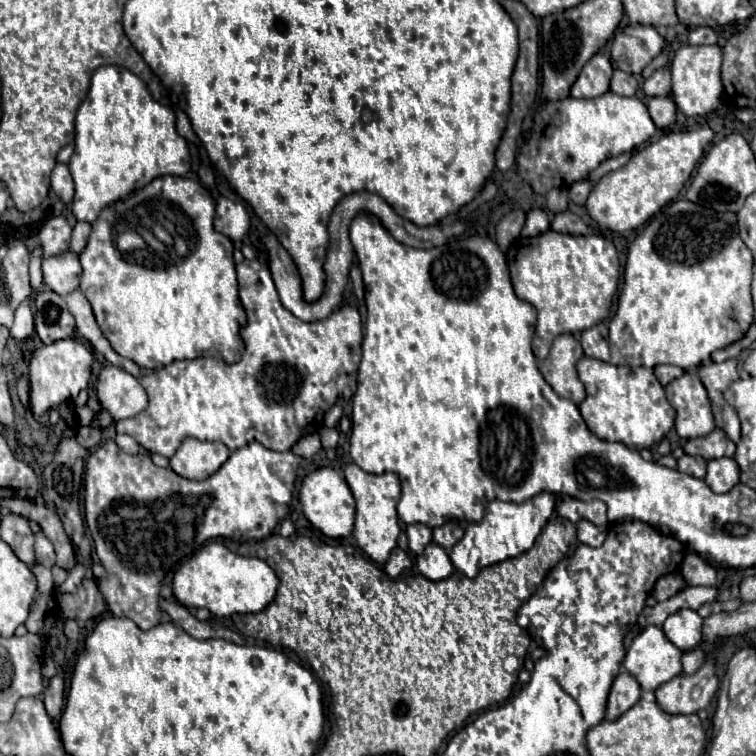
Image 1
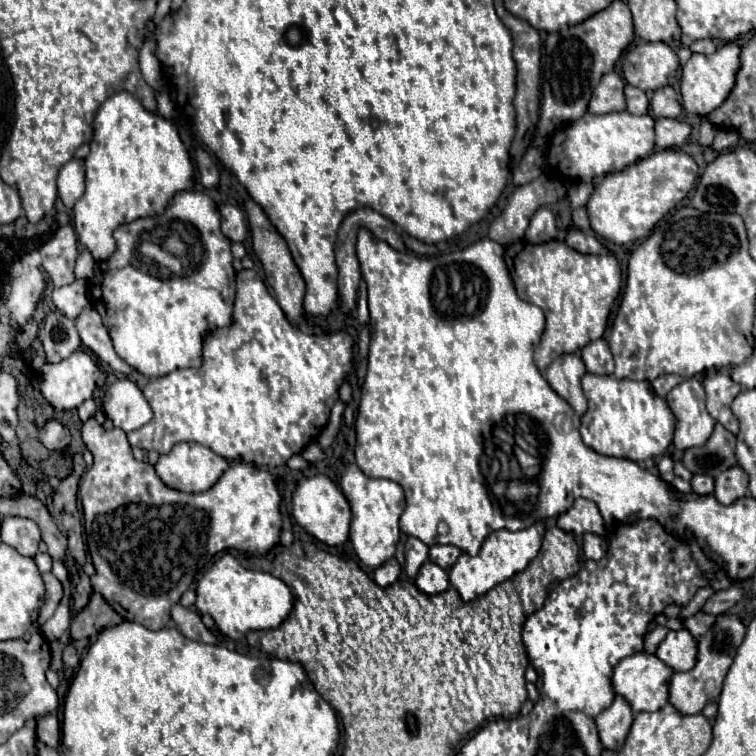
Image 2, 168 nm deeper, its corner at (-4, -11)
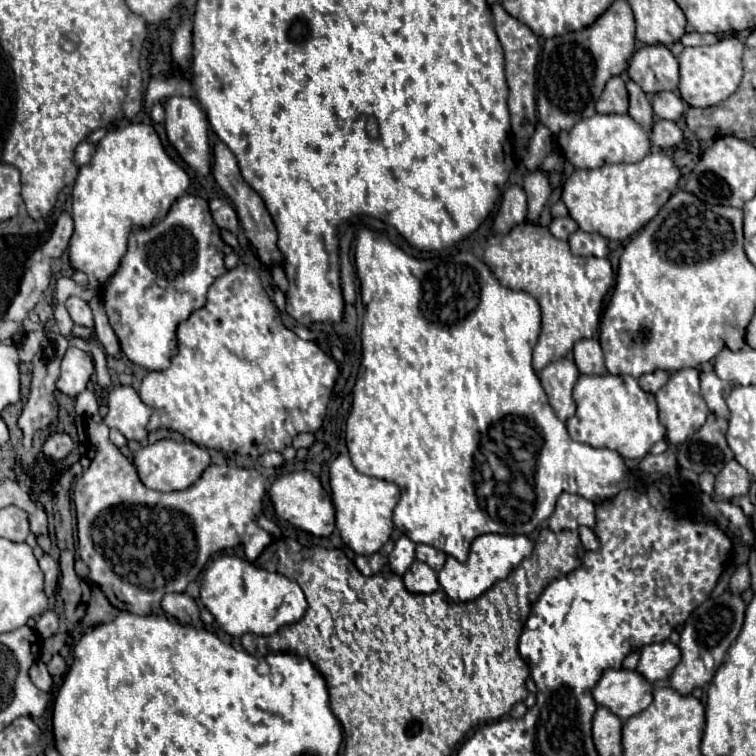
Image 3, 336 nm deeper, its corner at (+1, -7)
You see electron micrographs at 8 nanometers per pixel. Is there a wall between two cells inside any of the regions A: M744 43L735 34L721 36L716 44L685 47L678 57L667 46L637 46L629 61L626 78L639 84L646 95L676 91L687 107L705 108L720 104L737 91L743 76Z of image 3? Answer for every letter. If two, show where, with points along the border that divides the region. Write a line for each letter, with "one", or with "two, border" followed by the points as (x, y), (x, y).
A: two, border (677, 57), (676, 60), (679, 67), (677, 91)

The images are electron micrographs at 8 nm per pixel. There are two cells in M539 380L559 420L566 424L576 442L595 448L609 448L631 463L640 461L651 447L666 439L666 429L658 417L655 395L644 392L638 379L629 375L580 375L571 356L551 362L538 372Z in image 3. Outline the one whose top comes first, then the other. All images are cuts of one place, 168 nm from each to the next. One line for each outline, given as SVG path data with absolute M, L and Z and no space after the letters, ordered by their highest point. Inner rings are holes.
M571 356L551 362L538 372L539 380L549 399L549 405L562 422L575 414L573 388L580 372Z
M580 375L573 388L575 414L564 424L576 442L595 448L609 448L631 463L640 461L651 447L666 439L666 429L658 417L655 395L644 392L638 379L629 375Z

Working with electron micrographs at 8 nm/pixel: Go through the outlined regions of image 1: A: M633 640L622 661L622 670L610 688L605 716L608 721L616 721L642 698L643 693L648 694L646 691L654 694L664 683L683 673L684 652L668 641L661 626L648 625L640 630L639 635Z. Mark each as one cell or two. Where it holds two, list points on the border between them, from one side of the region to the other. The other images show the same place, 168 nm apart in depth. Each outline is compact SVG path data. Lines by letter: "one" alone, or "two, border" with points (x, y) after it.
A: two, border (622, 669), (637, 682), (642, 693)

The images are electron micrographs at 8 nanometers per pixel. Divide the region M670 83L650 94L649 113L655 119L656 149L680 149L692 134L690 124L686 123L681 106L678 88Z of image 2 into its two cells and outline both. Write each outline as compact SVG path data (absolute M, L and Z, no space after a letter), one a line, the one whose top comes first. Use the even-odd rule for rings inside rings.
M670 83L654 90L650 94L649 113L655 118L682 118L684 111L681 106L678 88Z
M655 118L656 149L680 149L691 134L692 128L683 118Z

